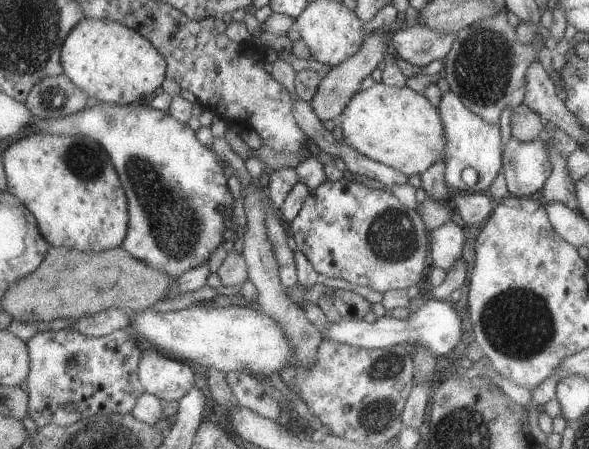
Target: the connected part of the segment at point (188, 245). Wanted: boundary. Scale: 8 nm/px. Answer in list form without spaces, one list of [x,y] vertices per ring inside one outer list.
[[[103,103],[95,107],[86,108],[85,110],[61,117],[60,119],[44,119],[37,115],[32,116],[30,124],[31,132],[43,133],[50,135],[85,135],[97,141],[97,144],[101,146],[109,153],[117,172],[120,174],[120,179],[124,184],[126,195],[128,196],[128,205],[130,208],[130,229],[127,238],[124,240],[122,246],[129,252],[130,255],[137,257],[140,261],[143,261],[151,268],[165,271],[169,276],[174,279],[184,275],[187,271],[204,265],[209,256],[217,250],[225,242],[225,222],[227,222],[233,206],[235,206],[235,196],[231,194],[229,190],[229,176],[225,172],[225,161],[221,162],[221,158],[215,154],[211,147],[205,146],[202,142],[199,142],[195,130],[189,126],[189,124],[177,120],[176,116],[173,116],[168,110],[162,111],[153,108],[151,105],[144,105],[143,103],[131,103],[131,104],[115,104],[115,103]]]

